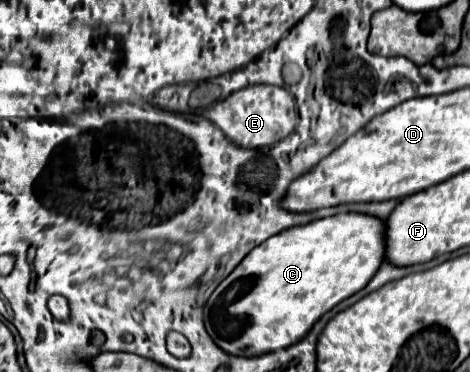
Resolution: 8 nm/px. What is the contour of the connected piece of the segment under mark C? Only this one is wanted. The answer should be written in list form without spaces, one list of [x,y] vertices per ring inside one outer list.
[[[337,214],[305,226],[289,228],[253,248],[243,262],[215,288],[203,308],[211,340],[233,356],[261,356],[301,340],[309,328],[335,304],[359,292],[385,262],[385,222],[367,214]]]

